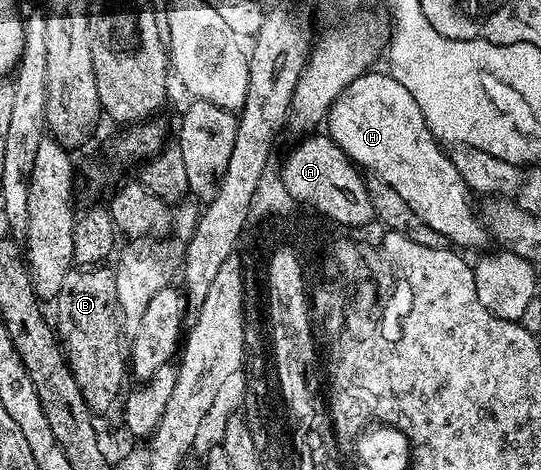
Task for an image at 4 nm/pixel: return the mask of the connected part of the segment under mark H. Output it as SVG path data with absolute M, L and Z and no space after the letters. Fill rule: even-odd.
M369 70L350 82L328 111L326 132L357 168L373 172L379 183L392 187L426 226L447 238L449 245L465 250L490 244L488 229L477 209L472 209L473 193L458 174L451 155L443 152L441 141L432 135L410 90L387 71Z

